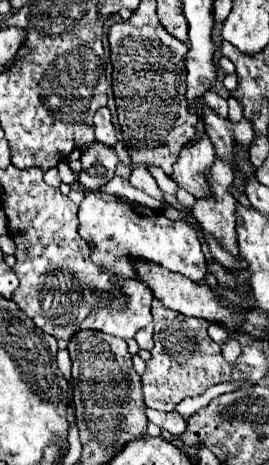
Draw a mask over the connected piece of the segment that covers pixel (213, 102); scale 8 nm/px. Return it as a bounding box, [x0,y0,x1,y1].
[203,91,228,118]

